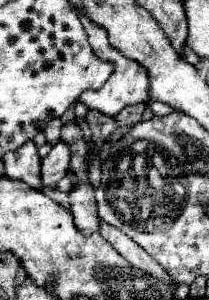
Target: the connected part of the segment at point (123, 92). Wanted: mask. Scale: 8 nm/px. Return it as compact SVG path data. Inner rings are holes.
M94 26L94 38L90 38L90 46L100 58L114 62L116 68L114 68L114 74L110 76L110 82L106 82L100 90L88 90L86 94L80 96L80 102L86 104L90 110L98 110L106 116L116 116L120 110L132 104L146 104L148 102L148 72L144 70L144 66L140 66L134 60L128 60L114 46L110 46L108 36L100 26Z

